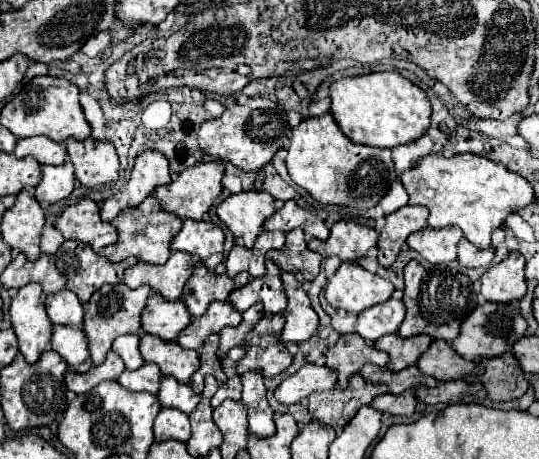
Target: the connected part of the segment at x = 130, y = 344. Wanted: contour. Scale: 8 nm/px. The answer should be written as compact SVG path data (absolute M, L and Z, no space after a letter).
M135 334L119 336L113 342L111 350L117 352L123 358L123 362L125 362L125 366L129 370L137 370L137 368L141 368L145 364L145 360L143 360L143 356L139 352L139 336L135 336Z

